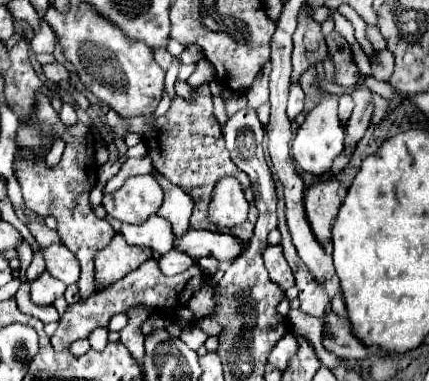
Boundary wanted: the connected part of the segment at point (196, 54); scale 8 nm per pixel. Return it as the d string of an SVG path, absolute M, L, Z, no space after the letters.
M188 45L182 53L180 53L180 57L178 57L178 61L180 63L198 63L200 59L202 59L204 55L202 55L202 51L200 51L200 47L196 47L196 45Z

